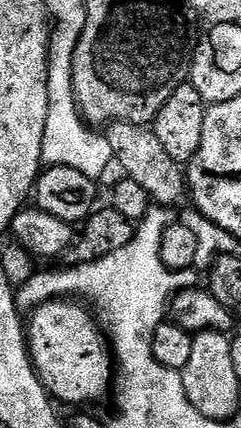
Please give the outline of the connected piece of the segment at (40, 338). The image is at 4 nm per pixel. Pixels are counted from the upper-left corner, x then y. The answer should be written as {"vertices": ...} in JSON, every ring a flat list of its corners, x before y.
{"vertices":[[56,300,34,307,30,314,31,322,29,318,25,326,27,348,31,363,35,365,35,372,52,399,59,401,60,398,61,401,75,406,71,408,83,408,86,407,83,406,86,402,99,402,106,394,108,397,113,386,113,355,108,339,93,317,92,311,75,300]]}

